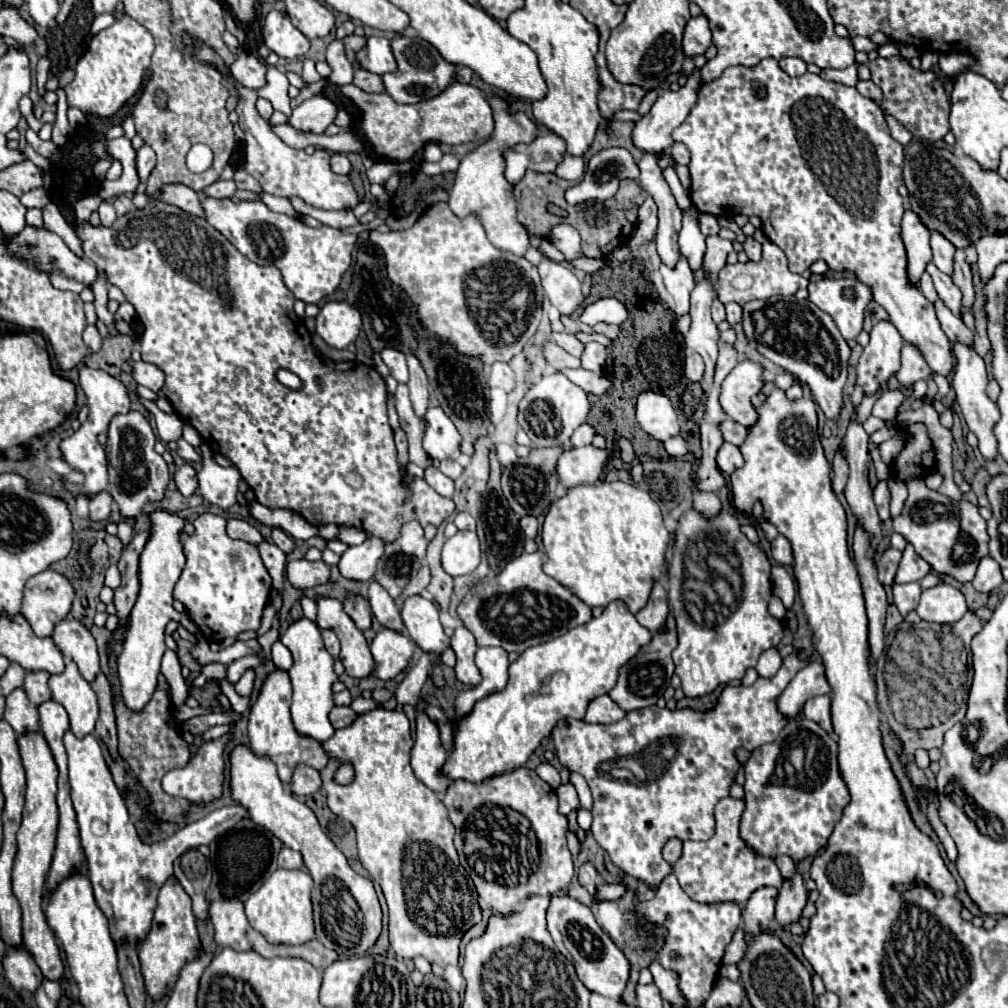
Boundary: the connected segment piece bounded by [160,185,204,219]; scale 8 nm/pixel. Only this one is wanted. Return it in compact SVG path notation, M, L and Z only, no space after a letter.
M166 185L160 193L160 199L164 203L176 205L182 211L194 215L194 217L202 217L204 219L204 209L202 209L202 201L200 195L196 191L192 191L190 187L184 185Z

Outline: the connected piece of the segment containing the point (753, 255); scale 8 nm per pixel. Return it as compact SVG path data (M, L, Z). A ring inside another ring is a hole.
M748 237L746 239L746 243L744 243L744 251L746 251L746 255L748 255L748 259L750 261L760 261L760 257L762 257L762 245L760 243L756 243L752 237Z

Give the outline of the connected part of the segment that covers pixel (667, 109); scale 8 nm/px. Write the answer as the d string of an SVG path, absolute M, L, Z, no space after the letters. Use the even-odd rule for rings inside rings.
M696 69L690 77L688 77L688 83L684 87L680 87L678 91L660 91L660 97L658 101L654 103L654 107L650 109L648 115L644 115L632 129L632 143L644 151L644 153L650 153L650 155L656 155L656 153L662 153L664 149L670 149L674 145L674 139L672 139L672 131L688 117L690 109L694 107L694 101L698 99L698 91L700 91L700 85L698 85L698 77L700 77L700 69Z

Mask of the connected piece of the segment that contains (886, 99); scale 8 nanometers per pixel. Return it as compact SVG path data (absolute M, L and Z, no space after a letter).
M898 55L892 59L878 57L868 63L868 69L872 73L872 81L884 91L884 97L880 101L884 111L894 115L916 139L938 141L950 131L950 101L944 93L942 81L932 71L924 73L920 69L912 69L910 63Z

